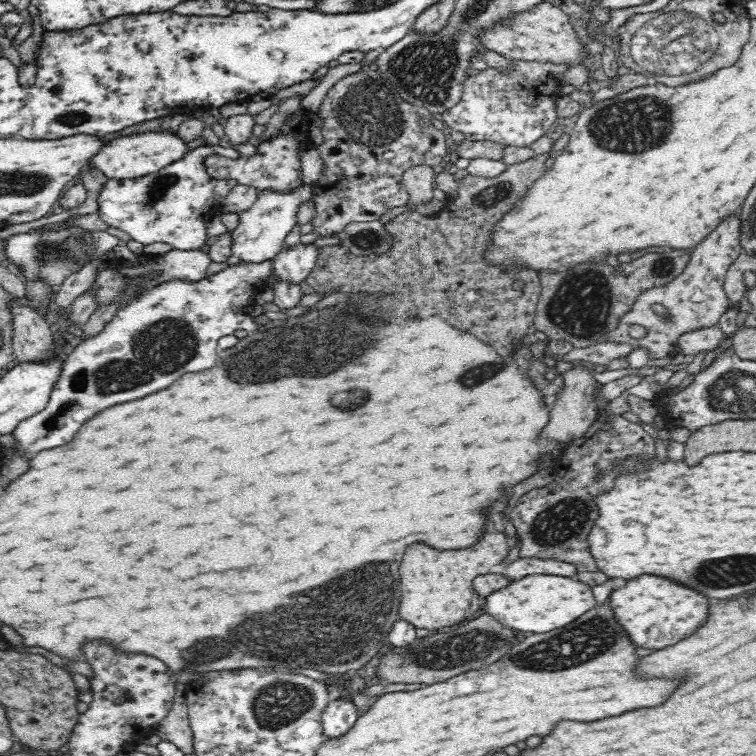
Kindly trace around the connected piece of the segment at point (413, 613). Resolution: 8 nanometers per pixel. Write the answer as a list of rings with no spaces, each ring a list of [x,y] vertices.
[[[486,518],[484,536],[470,548],[464,550],[432,550],[426,544],[408,546],[404,560],[400,564],[400,619],[410,622],[416,628],[438,630],[450,626],[454,628],[464,623],[480,606],[479,595],[474,592],[474,578],[488,574],[492,566],[500,564],[511,548],[508,536],[494,528],[494,522]]]

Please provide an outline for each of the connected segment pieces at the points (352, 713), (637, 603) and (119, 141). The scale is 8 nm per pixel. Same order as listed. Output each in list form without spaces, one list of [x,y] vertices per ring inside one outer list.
[[[336,699],[329,701],[321,716],[325,738],[338,738],[346,734],[358,720],[358,706],[353,701]]]
[[[644,574],[614,590],[610,596],[610,606],[634,646],[660,650],[692,636],[700,626],[704,626],[710,602],[686,586]]]
[[[146,131],[120,136],[100,148],[100,152],[91,158],[91,168],[100,170],[109,179],[140,178],[158,172],[164,166],[180,160],[188,152],[187,143],[176,132],[171,133],[170,131]]]

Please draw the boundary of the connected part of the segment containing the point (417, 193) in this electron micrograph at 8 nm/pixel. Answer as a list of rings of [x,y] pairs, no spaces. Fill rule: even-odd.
[[[414,165],[403,172],[403,183],[409,192],[409,202],[406,205],[427,203],[433,199],[435,175],[433,166]]]

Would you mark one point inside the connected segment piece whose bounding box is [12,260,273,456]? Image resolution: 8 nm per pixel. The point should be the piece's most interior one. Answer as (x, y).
(173, 328)

